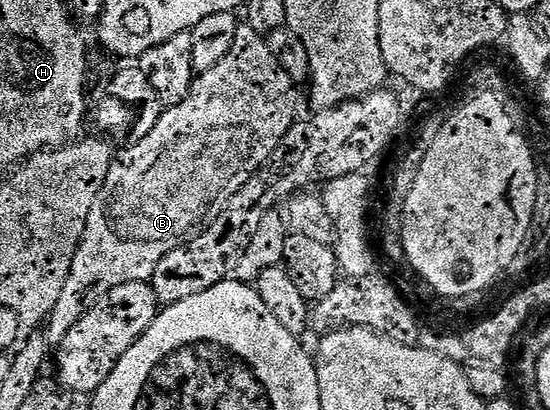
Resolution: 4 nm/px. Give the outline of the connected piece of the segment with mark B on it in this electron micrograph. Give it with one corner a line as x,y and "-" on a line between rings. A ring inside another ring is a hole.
245,22
240,23
237,38
233,38
233,46
229,46
229,54
225,54
213,70
198,73
189,94
185,94
180,104
164,107
161,118
157,118
157,126
153,126
141,142
128,143
127,148
120,152
118,149
112,155
109,174
89,210
61,298
57,298
57,306
53,306
45,321
48,344
62,344
69,330
73,330
73,326
77,326
109,290
117,290
117,286
125,286
125,282
150,281
157,270
157,262
161,262
169,250
193,242
193,238
205,234
205,230
221,218
221,210
229,206
229,198
233,198
233,194
269,162
269,154
281,146
281,138
285,138
294,126
297,119
295,92
296,84
285,70
281,70
277,58
269,51
266,35

